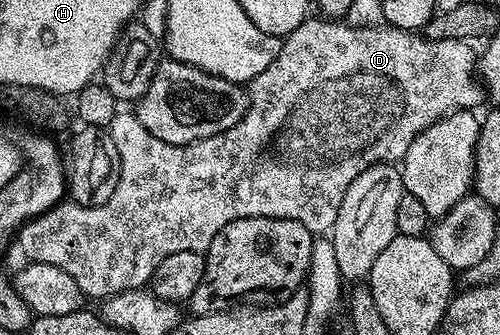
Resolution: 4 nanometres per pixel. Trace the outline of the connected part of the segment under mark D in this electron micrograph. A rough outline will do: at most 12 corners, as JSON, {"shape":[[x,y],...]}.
{"shape":[[307,19],[228,131],[108,130],[119,182],[16,234],[87,297],[228,223],[336,223],[477,110],[469,40]]}

